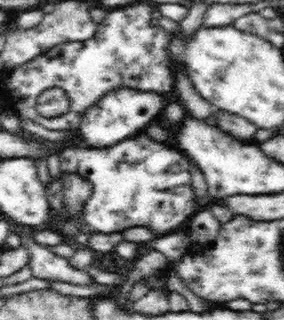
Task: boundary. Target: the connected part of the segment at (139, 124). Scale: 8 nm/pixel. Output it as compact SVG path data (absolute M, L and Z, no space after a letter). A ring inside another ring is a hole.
M119 86L115 90L109 90L84 112L77 134L80 138L84 138L86 148L104 148L106 145L114 145L116 141L122 141L134 135L136 131L140 131L142 127L146 127L158 113L161 117L166 102L164 95L155 90Z

